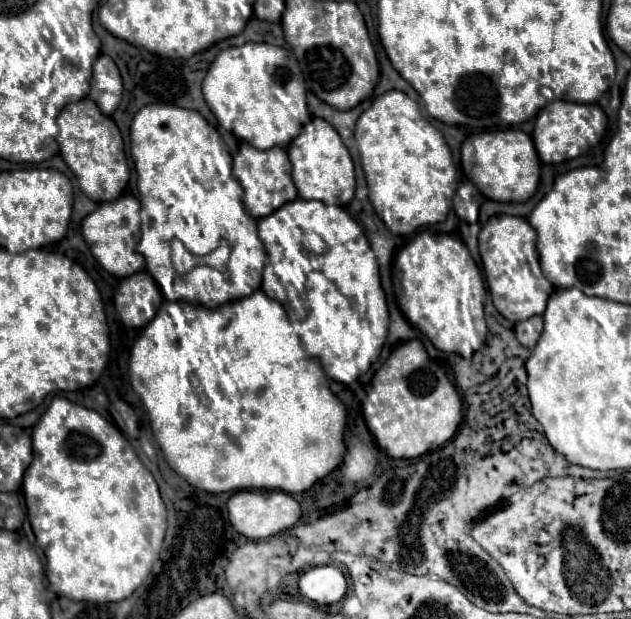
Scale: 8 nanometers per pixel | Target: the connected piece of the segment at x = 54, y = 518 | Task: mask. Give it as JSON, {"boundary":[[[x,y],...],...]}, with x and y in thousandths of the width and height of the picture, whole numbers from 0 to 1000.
{"boundary":[[[89,641],[79,651],[79,658],[73,661],[73,667],[63,674],[63,680],[54,687],[51,725],[54,725],[54,742],[38,764],[35,793],[38,793],[38,806],[41,806],[41,819],[44,819],[44,838],[51,845],[54,864],[57,864],[57,877],[67,884],[67,890],[73,897],[73,932],[76,932],[79,952],[89,961],[101,961],[114,971],[174,974],[206,964],[228,942],[235,926],[241,922],[241,913],[254,897],[260,861],[263,861],[263,819],[260,819],[260,809],[254,803],[254,793],[250,793],[250,784],[247,784],[241,764],[225,751],[225,745],[212,732],[209,719],[200,712],[200,706],[190,700],[190,693],[181,683],[168,680],[158,667],[136,661],[130,654],[120,654],[101,641]]]}

